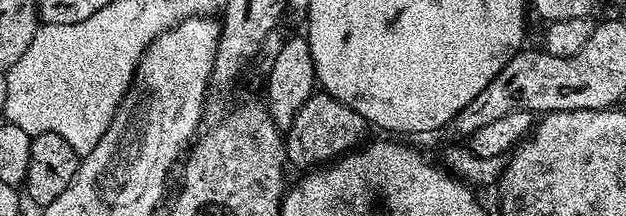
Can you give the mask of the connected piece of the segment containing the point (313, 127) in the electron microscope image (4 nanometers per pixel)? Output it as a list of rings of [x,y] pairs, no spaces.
[[[316,92],[309,100],[305,100],[305,104],[301,104],[297,116],[293,116],[293,124],[286,127],[287,162],[302,168],[315,168],[333,162],[356,149],[368,137],[367,130],[369,123],[353,112],[353,108],[341,104],[341,100],[331,94]]]

